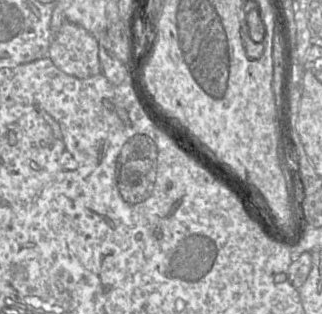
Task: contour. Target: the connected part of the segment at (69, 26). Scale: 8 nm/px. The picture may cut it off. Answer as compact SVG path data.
M68 20L63 22L54 35L47 57L60 70L77 78L101 73L97 37Z

